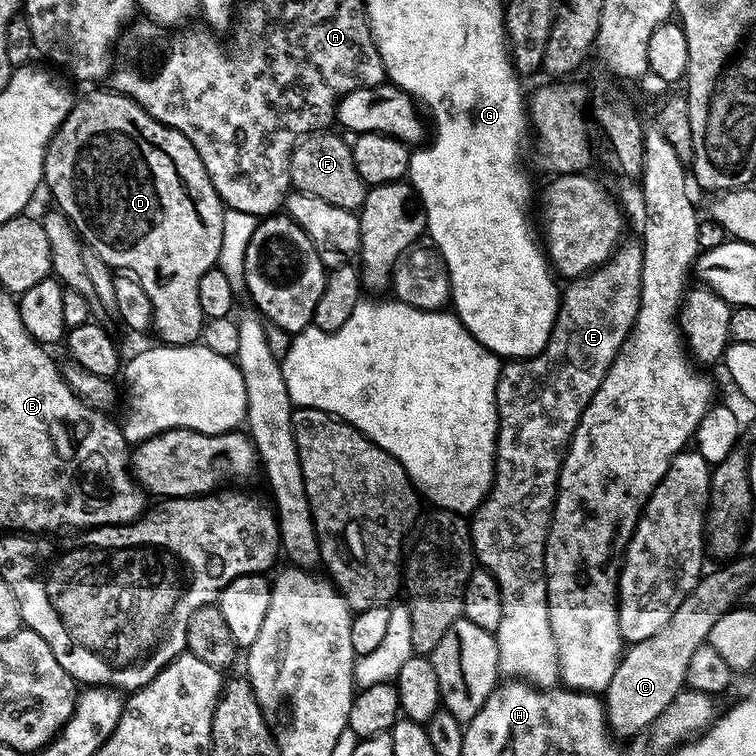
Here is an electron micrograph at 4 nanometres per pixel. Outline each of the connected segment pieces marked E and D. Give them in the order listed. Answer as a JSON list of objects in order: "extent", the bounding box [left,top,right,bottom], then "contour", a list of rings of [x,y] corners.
[{"extent":[470,242,644,688],"contour":[[[624,242],[601,268],[575,277],[569,283],[572,285],[563,289],[560,309],[544,349],[528,360],[508,360],[500,370],[500,381],[496,387],[496,471],[488,497],[470,516],[472,550],[479,567],[494,574],[498,590],[502,590],[502,618],[494,633],[500,676],[522,680],[535,688],[555,688],[561,683],[558,649],[550,628],[548,587],[544,573],[544,543],[548,541],[548,527],[552,524],[560,467],[590,398],[594,398],[598,386],[616,361],[620,347],[636,324],[643,257],[644,250],[639,243]]]},{"extent":[43,90,226,344],"contour":[[[115,90],[107,91],[92,92],[81,100],[79,97],[73,103],[70,114],[66,114],[62,126],[58,126],[58,130],[52,135],[52,141],[44,155],[43,187],[48,187],[49,194],[56,199],[55,207],[68,215],[69,222],[76,227],[76,234],[83,243],[97,251],[98,257],[104,259],[111,269],[135,276],[142,290],[146,290],[146,298],[150,298],[152,307],[152,328],[160,335],[159,339],[166,344],[195,344],[200,340],[206,319],[198,302],[198,278],[202,278],[206,270],[217,267],[220,259],[222,218],[226,211],[224,201],[220,199],[218,190],[214,190],[214,182],[210,182],[210,174],[206,174],[206,166],[202,166],[202,158],[198,158],[198,150],[194,150],[186,134],[158,122],[141,104],[128,96]]]}]

